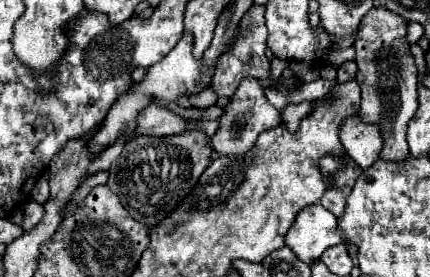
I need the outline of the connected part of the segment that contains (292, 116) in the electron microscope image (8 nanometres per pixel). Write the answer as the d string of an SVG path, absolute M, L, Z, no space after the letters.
M302 102L302 104L298 104L298 106L286 106L284 110L282 110L282 120L286 122L286 126L288 126L288 130L296 130L298 128L298 120L302 120L306 114L310 112L310 102Z

